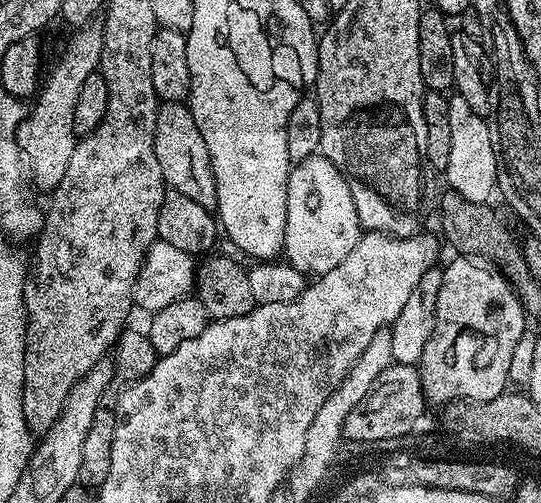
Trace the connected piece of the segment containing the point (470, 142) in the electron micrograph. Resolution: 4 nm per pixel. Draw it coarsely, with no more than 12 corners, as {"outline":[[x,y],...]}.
{"outline":[[448,97],[447,188],[488,203],[496,156],[485,118]]}

